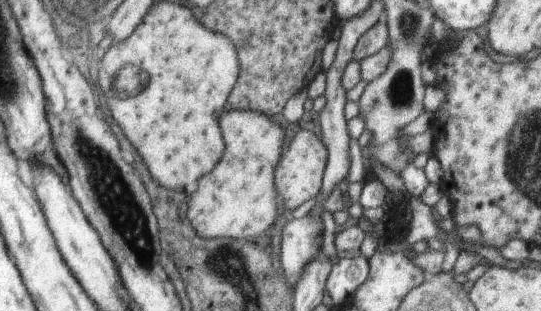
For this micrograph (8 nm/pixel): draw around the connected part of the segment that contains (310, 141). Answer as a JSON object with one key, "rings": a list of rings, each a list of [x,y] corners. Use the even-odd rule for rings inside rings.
{"rings":[[[299,130],[295,134],[288,150],[284,152],[284,158],[280,160],[280,166],[276,167],[275,174],[276,188],[279,189],[280,198],[286,209],[295,210],[296,206],[320,194],[320,186],[323,186],[322,174],[324,174],[326,156],[328,156],[326,147],[310,130]]]}

